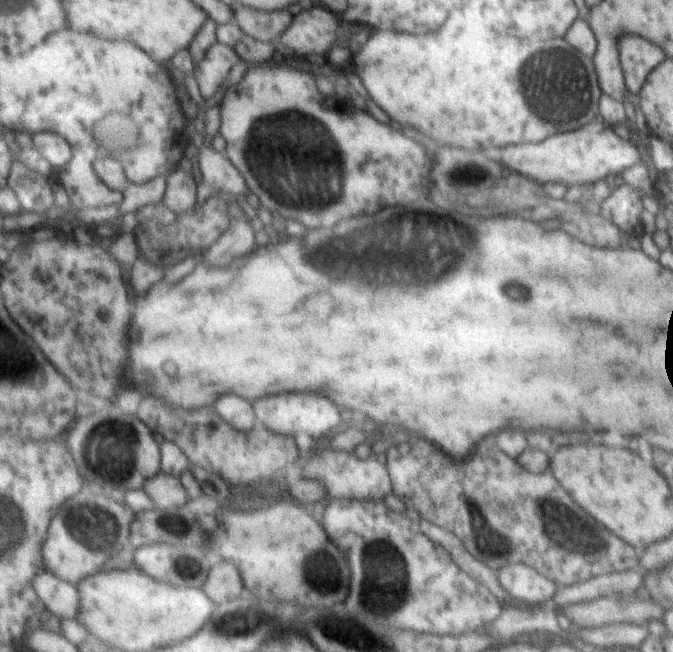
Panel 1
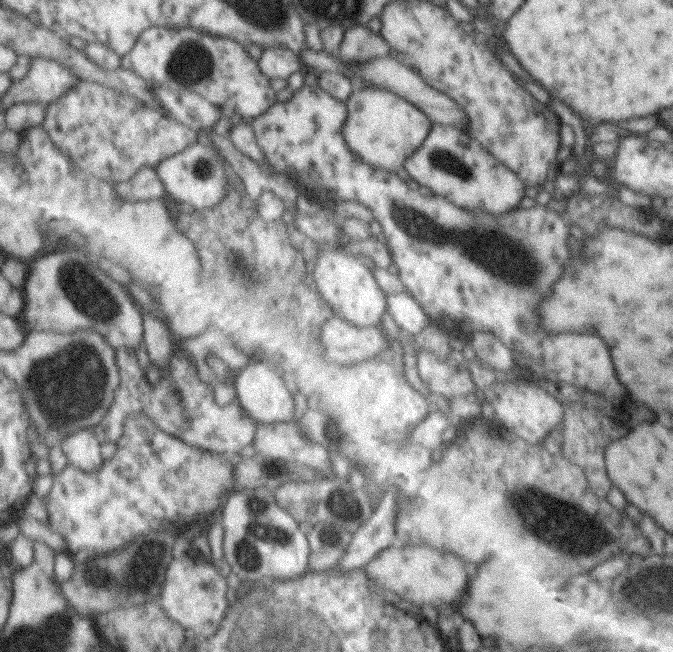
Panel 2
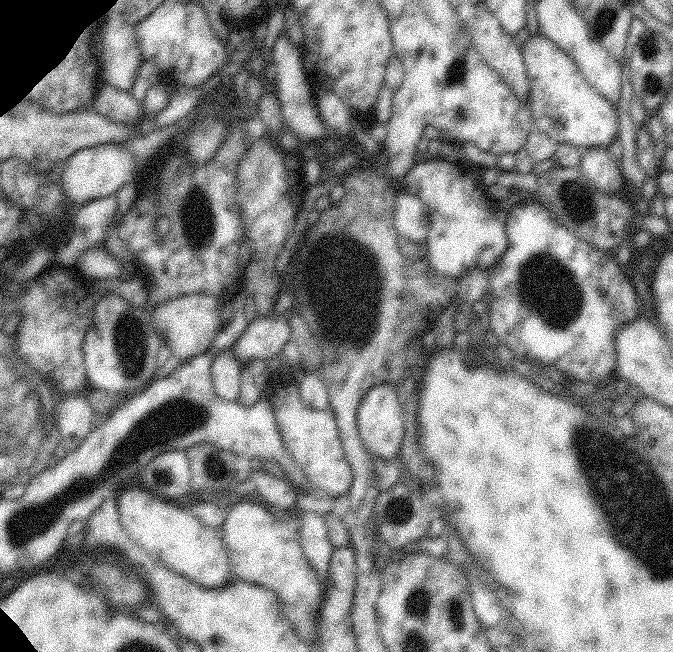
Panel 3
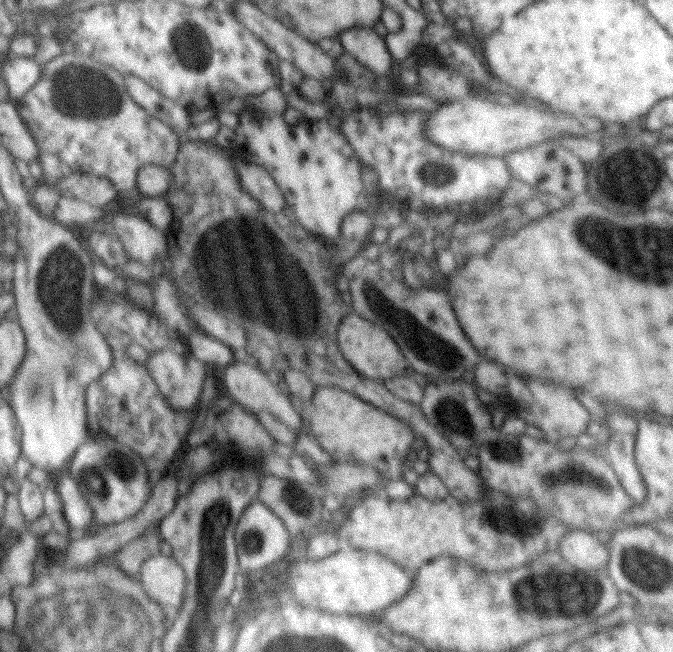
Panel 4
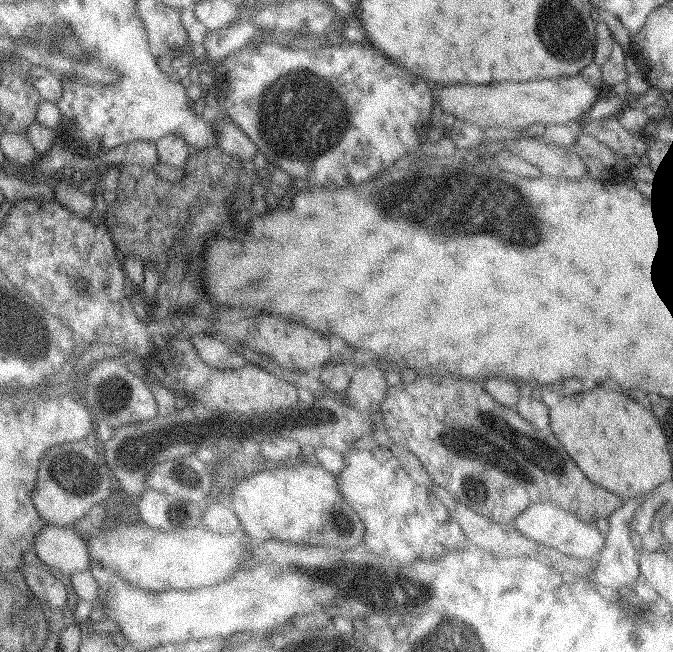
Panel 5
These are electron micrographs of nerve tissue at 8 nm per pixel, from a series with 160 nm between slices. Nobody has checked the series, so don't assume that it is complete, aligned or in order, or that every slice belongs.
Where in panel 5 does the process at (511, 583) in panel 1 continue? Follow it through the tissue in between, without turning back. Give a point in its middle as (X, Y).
(547, 524)

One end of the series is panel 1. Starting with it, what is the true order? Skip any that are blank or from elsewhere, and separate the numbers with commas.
1, 5, 3, 4, 2

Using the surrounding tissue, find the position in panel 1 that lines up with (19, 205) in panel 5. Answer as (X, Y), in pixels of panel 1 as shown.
(29, 259)

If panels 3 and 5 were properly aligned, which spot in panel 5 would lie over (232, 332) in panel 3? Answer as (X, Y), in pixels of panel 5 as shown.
(123, 367)

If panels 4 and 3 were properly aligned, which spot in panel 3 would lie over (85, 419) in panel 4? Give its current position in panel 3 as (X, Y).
(138, 266)

